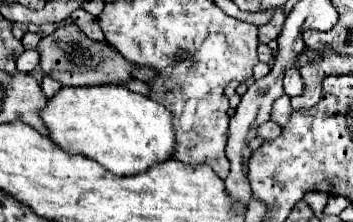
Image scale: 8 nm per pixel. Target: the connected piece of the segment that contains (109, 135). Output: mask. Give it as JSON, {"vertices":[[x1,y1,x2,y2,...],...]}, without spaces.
{"vertices":[[89,86,89,88,61,88,41,110,41,118,51,130,51,140,67,152,89,156,91,160,99,162,105,170,117,176,135,176,145,172,147,168,161,164,173,158,177,148,175,128,173,128,173,114,157,104,155,100,131,92,125,86]]}

